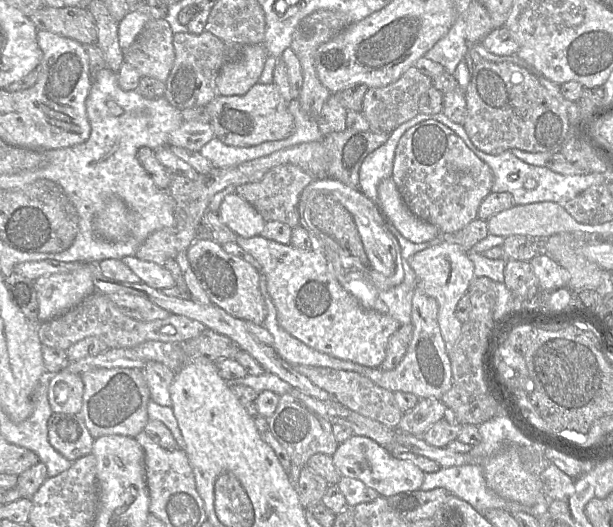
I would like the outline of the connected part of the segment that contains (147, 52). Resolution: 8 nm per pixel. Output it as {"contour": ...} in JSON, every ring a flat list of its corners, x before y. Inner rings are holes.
{"contour":[[150,19,133,43,123,50,124,62,143,76,166,83,175,61,173,32,165,19]]}

